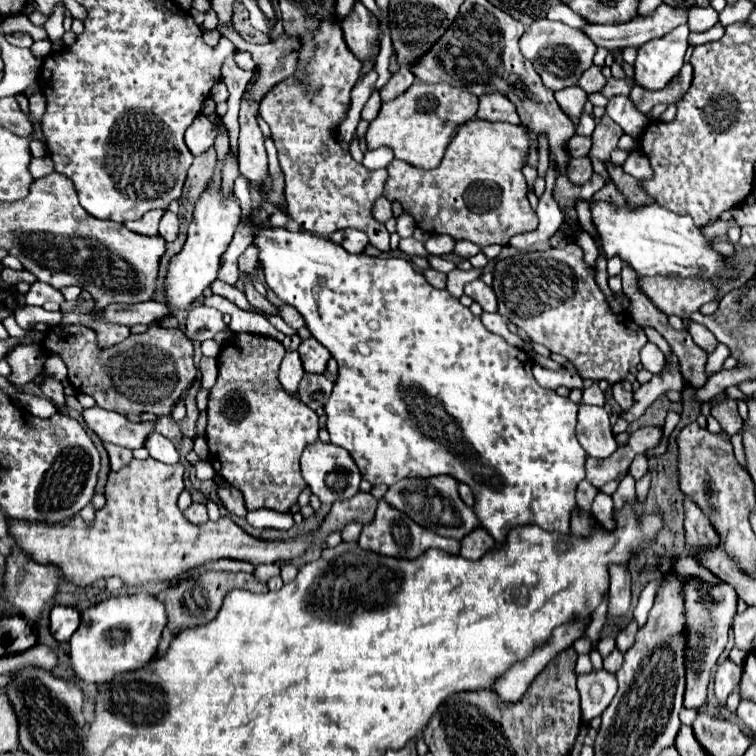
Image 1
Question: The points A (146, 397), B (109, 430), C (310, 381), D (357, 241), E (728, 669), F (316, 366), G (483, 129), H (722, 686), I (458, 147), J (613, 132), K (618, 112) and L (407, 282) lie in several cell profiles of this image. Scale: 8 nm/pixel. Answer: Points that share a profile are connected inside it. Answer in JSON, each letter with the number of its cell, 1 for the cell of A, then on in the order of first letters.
{"A":1,"B":2,"C":3,"D":4,"E":5,"F":6,"G":7,"H":5,"I":7,"J":8,"K":9,"L":10}

